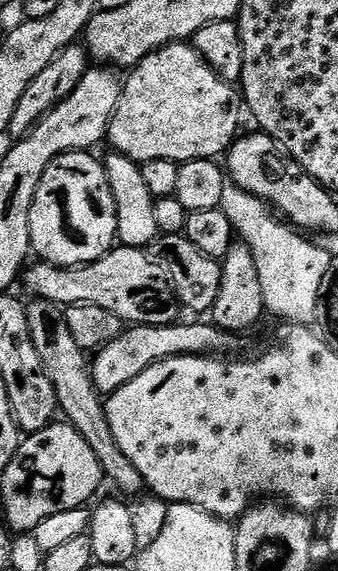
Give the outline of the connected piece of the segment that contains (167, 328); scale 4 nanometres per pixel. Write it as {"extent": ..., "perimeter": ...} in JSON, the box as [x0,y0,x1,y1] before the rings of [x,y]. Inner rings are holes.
{"extent":[90,322,237,394],"perimeter":[[[211,322],[205,324],[137,324],[128,326],[115,336],[109,344],[105,344],[91,357],[90,367],[92,381],[101,394],[116,392],[126,382],[134,382],[142,370],[154,366],[163,360],[169,360],[175,356],[215,356],[227,357],[236,348],[237,337],[230,332],[223,332]]]}

